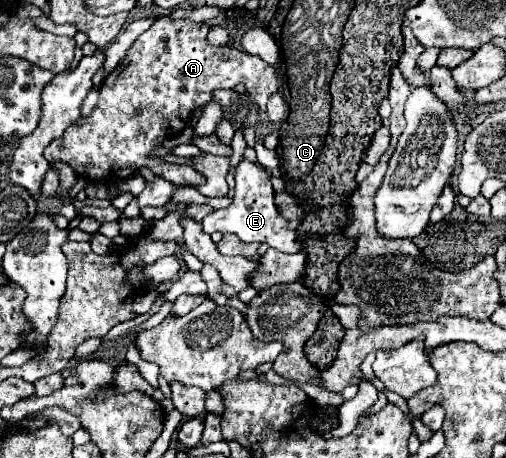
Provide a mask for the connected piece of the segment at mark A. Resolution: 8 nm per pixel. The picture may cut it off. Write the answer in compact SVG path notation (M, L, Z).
M159 18L147 32L143 32L133 46L127 50L125 60L103 80L103 86L99 88L99 102L93 108L91 116L79 118L75 124L71 124L59 140L53 140L45 148L45 156L49 162L63 160L67 162L77 176L101 182L105 186L115 186L121 180L131 178L137 174L141 166L147 166L153 170L153 174L167 178L175 184L203 184L205 178L193 170L191 166L177 166L177 164L167 164L161 162L159 158L149 158L149 152L159 148L165 138L171 134L179 134L189 122L191 112L207 104L211 100L211 92L215 88L233 88L237 84L245 84L249 96L261 106L259 110L266 112L269 94L277 92L277 74L275 68L265 64L263 60L255 60L251 54L245 54L237 48L227 48L227 46L211 46L205 38L205 24L195 24L191 20L175 20L175 18Z

